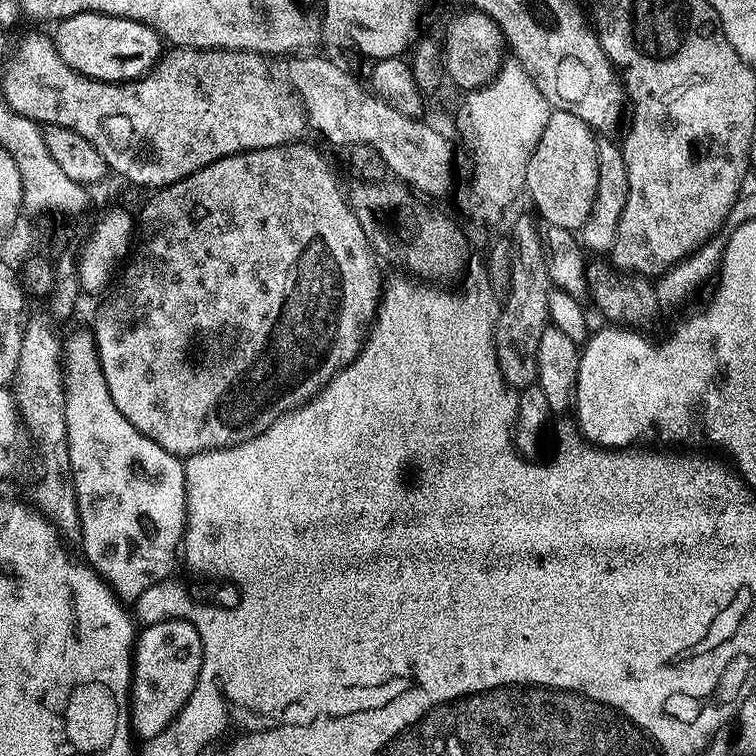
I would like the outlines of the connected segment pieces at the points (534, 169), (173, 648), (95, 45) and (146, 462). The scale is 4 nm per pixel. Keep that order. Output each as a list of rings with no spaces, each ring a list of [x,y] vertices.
[[[559,110],[550,114],[546,130],[542,130],[542,138],[538,138],[534,154],[530,154],[524,179],[526,196],[532,199],[533,206],[540,211],[539,219],[544,219],[545,225],[579,230],[584,227],[586,218],[590,218],[598,190],[597,143],[593,128],[582,122],[578,114]]]
[[[168,617],[141,629],[133,649],[130,693],[132,729],[139,739],[142,737],[143,741],[150,741],[172,724],[197,685],[203,661],[201,635],[188,620]]]
[[[79,12],[59,21],[55,28],[54,43],[62,62],[66,62],[66,66],[70,66],[78,74],[102,82],[127,84],[136,81],[143,76],[147,76],[156,67],[162,56],[162,51],[160,52],[162,38],[153,28],[142,22],[134,22],[117,16],[107,16],[105,12]]]
[[[87,335],[84,336],[72,336],[66,340],[67,434],[80,515],[79,543],[84,544],[83,559],[91,568],[118,596],[132,602],[150,586],[169,579],[168,571],[172,563],[178,560],[178,549],[182,544],[180,527],[182,518],[188,514],[184,466],[181,457],[162,450],[158,442],[134,430],[134,426],[130,426],[130,422],[118,414],[114,398],[110,398],[110,390],[106,390],[96,345]]]

